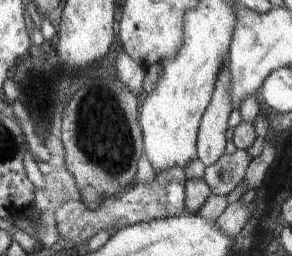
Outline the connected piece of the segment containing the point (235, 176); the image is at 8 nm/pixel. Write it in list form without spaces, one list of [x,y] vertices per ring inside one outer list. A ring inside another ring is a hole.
[[[231,148],[215,165],[206,166],[203,179],[211,193],[228,196],[244,180],[251,161],[247,151]]]

